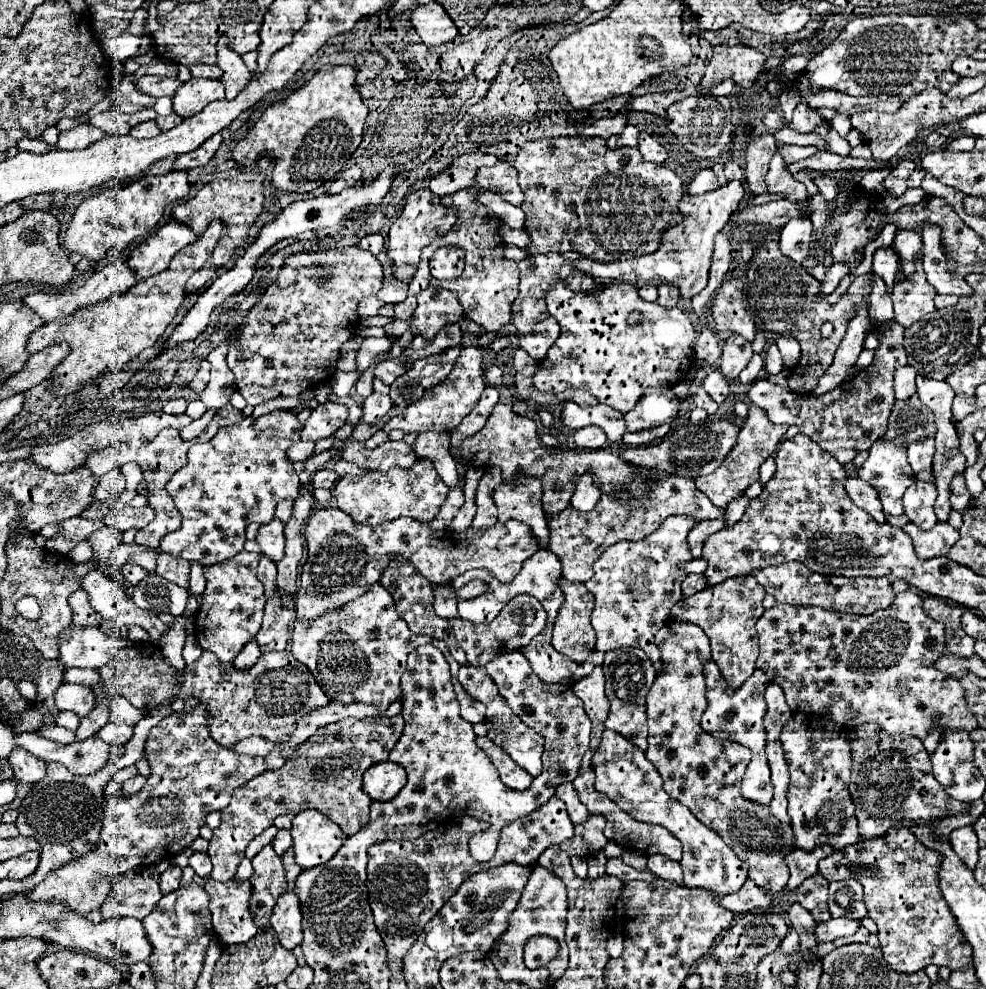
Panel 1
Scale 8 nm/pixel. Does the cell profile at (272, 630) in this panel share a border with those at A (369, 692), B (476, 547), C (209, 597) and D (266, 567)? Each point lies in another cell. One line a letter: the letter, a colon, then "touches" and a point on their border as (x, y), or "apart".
A: touches (290, 633)
B: touches (294, 606)
C: touches (262, 618)
D: touches (273, 593)

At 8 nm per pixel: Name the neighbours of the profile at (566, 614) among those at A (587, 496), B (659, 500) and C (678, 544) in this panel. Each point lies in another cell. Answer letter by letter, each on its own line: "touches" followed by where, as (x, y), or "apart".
A: apart
B: touches (573, 582)
C: touches (590, 614)

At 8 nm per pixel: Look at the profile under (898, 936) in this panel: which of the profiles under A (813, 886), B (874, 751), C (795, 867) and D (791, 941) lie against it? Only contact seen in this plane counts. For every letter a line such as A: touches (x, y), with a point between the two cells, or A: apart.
A: touches (823, 876)
B: touches (880, 835)
C: touches (823, 858)
D: apart

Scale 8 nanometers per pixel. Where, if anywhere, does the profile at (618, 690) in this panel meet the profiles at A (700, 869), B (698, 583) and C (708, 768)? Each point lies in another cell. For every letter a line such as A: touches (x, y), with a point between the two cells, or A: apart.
A: touches (626, 738)
B: apart
C: touches (646, 713)

